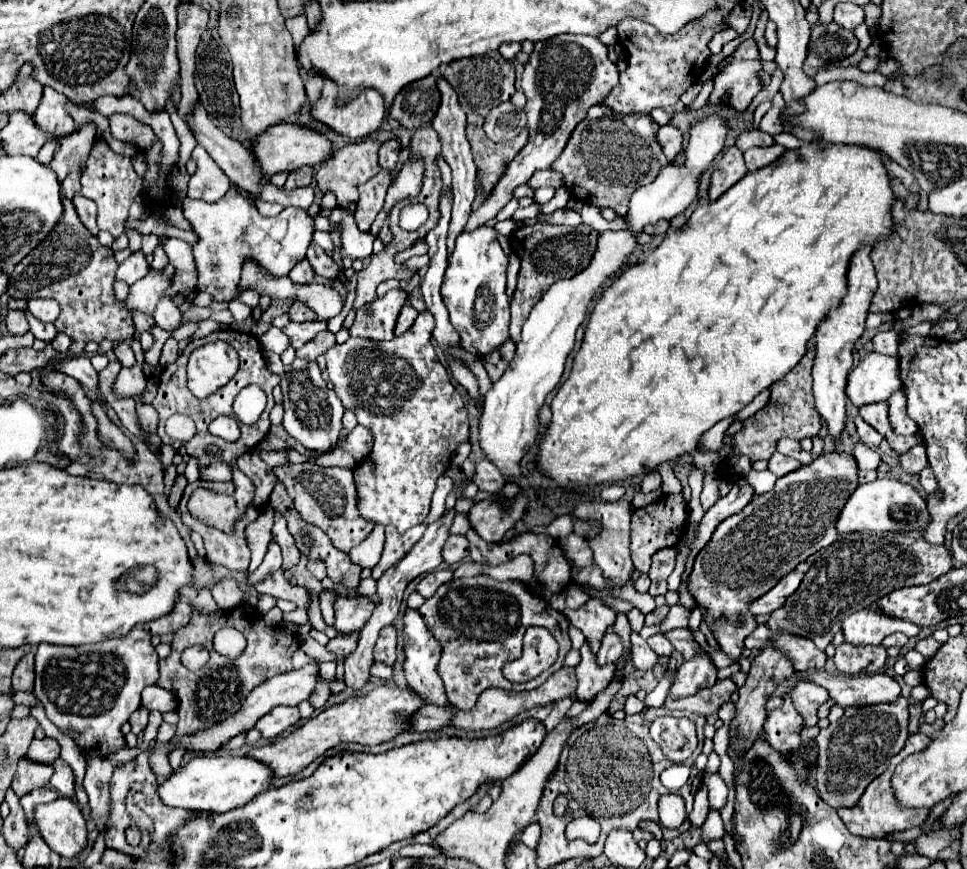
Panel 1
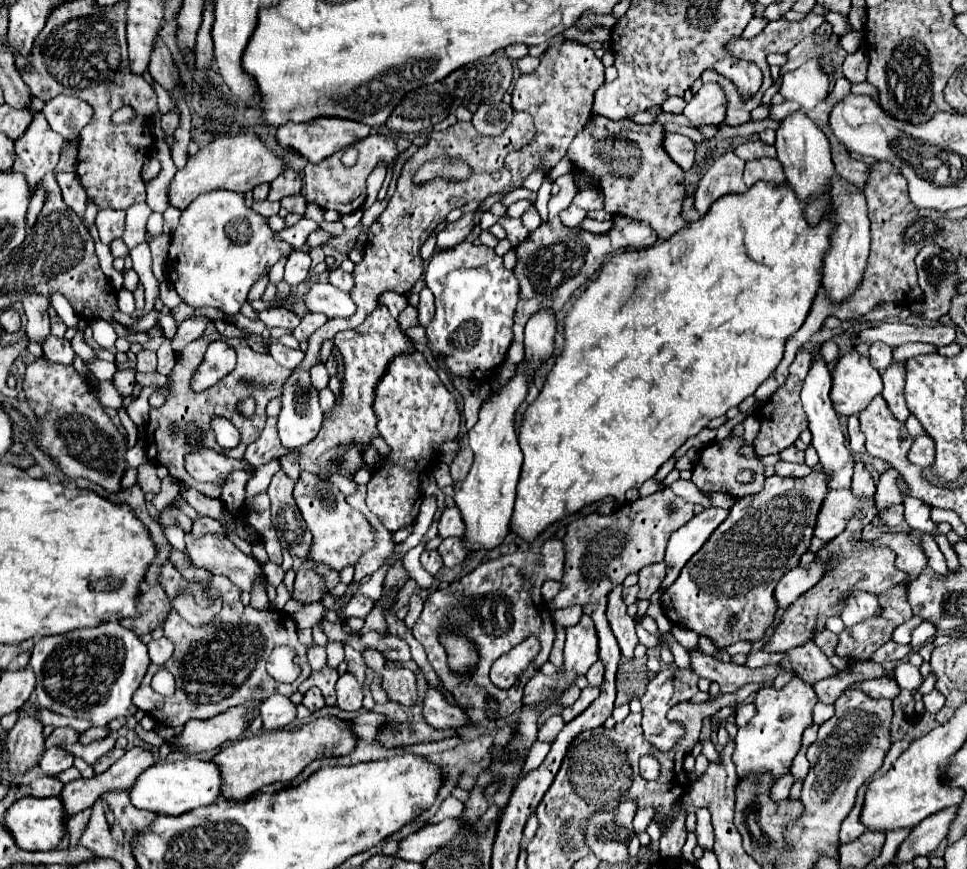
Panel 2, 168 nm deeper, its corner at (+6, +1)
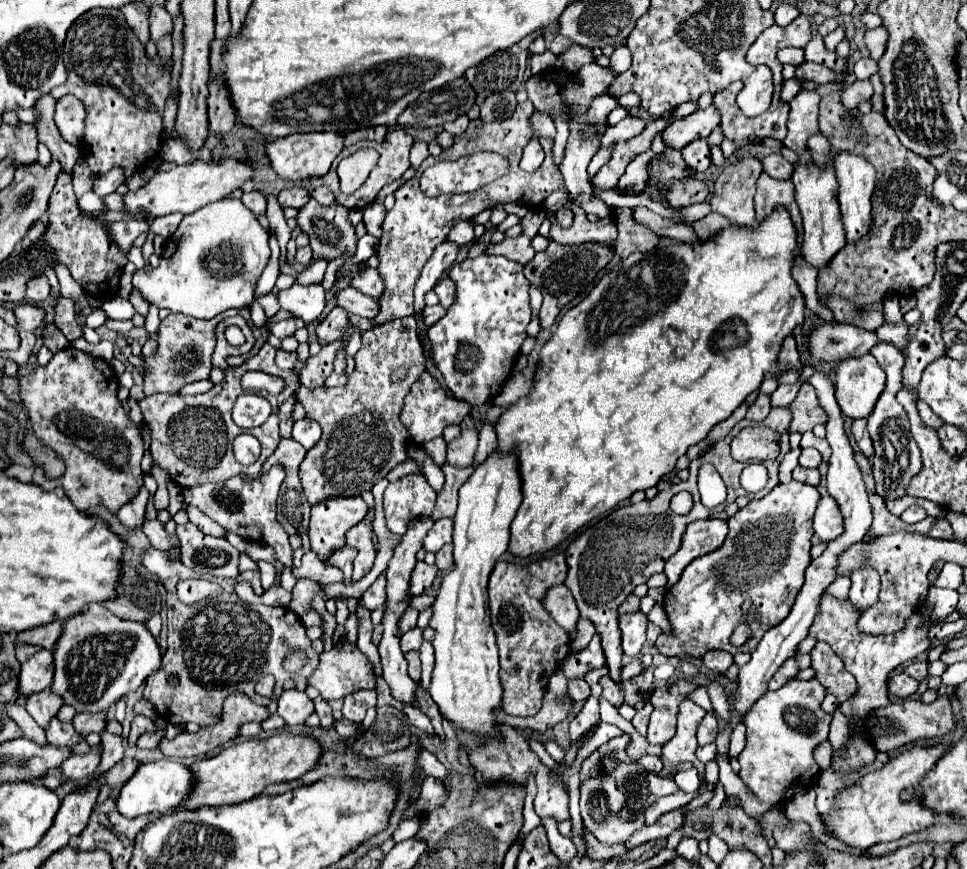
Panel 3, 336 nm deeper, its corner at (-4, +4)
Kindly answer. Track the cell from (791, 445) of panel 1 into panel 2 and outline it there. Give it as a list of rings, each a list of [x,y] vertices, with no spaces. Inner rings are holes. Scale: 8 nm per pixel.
[[[791,445],[785,451],[781,451],[781,459],[789,461],[789,463],[803,463],[805,461],[805,453],[799,451],[795,445]]]

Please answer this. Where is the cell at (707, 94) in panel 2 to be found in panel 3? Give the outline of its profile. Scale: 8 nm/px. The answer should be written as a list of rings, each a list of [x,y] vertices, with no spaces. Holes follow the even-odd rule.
[[[711,104],[705,110],[695,110],[693,114],[671,122],[663,130],[663,142],[665,144],[673,144],[673,148],[681,150],[691,140],[707,138],[711,134],[711,130],[719,126],[719,122],[721,122],[719,110]]]

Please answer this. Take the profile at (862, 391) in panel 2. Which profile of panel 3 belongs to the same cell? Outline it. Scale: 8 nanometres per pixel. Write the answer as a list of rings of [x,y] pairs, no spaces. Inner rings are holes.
[[[873,354],[841,360],[835,378],[835,396],[845,416],[853,420],[867,418],[883,390],[885,372]]]

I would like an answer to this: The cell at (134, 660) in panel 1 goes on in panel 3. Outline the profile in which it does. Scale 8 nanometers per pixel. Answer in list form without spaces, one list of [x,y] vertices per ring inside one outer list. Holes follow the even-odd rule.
[[[91,604],[85,612],[79,616],[73,616],[65,620],[63,632],[53,648],[53,666],[55,676],[51,690],[65,700],[65,704],[73,706],[77,712],[107,712],[111,704],[125,698],[129,692],[135,692],[151,674],[155,674],[161,668],[161,650],[155,642],[155,638],[149,634],[145,624],[121,620],[115,614],[111,614],[101,604]]]

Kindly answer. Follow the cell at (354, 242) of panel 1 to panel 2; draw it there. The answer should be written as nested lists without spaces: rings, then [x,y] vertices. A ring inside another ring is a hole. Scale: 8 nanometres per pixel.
[[[301,219],[297,225],[277,232],[276,237],[287,241],[289,245],[293,245],[293,249],[301,249],[303,243],[307,241],[307,235],[309,235],[311,231],[315,231],[315,229],[317,229],[317,223],[315,223],[315,221],[311,221],[311,219]]]

